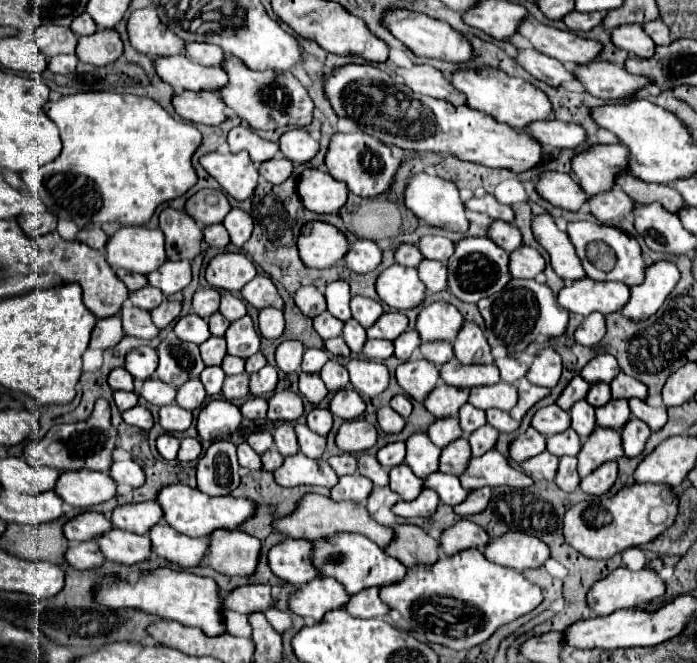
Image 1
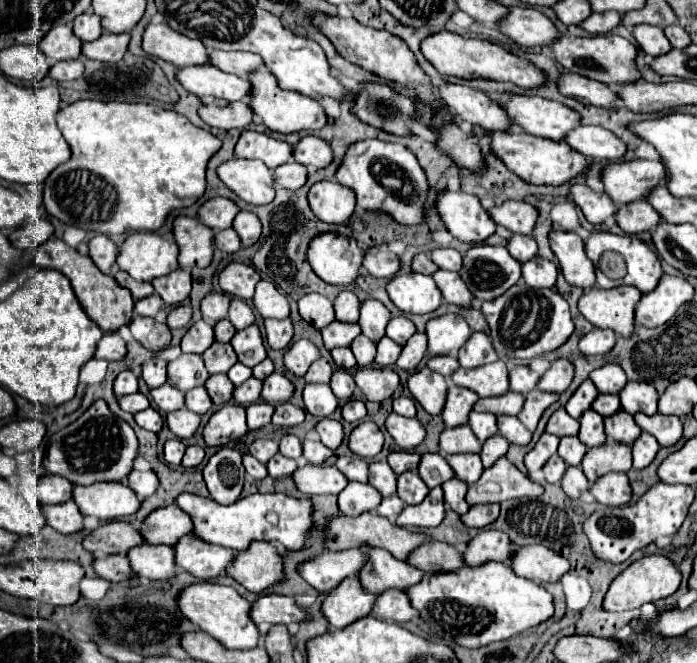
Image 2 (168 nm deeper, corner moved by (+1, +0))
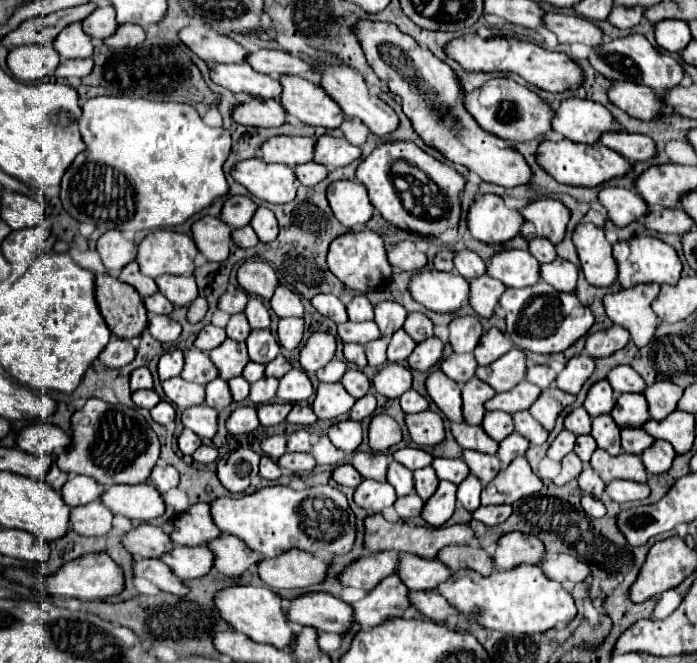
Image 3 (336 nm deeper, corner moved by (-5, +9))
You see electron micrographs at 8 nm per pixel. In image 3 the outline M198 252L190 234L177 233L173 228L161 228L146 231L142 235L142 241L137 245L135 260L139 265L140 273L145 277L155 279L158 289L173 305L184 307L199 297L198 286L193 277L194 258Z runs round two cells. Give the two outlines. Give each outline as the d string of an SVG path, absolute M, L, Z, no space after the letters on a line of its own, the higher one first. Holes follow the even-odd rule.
M173 228L146 231L137 245L136 262L145 277L193 275L194 258L198 254L191 235L177 233Z
M165 274L155 278L158 289L175 306L188 306L199 297L199 290L193 275Z

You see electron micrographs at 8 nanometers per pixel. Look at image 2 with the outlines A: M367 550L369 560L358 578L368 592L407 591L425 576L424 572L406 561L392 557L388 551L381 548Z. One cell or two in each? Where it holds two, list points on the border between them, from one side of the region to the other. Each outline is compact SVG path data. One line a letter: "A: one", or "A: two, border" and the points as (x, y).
A: one

